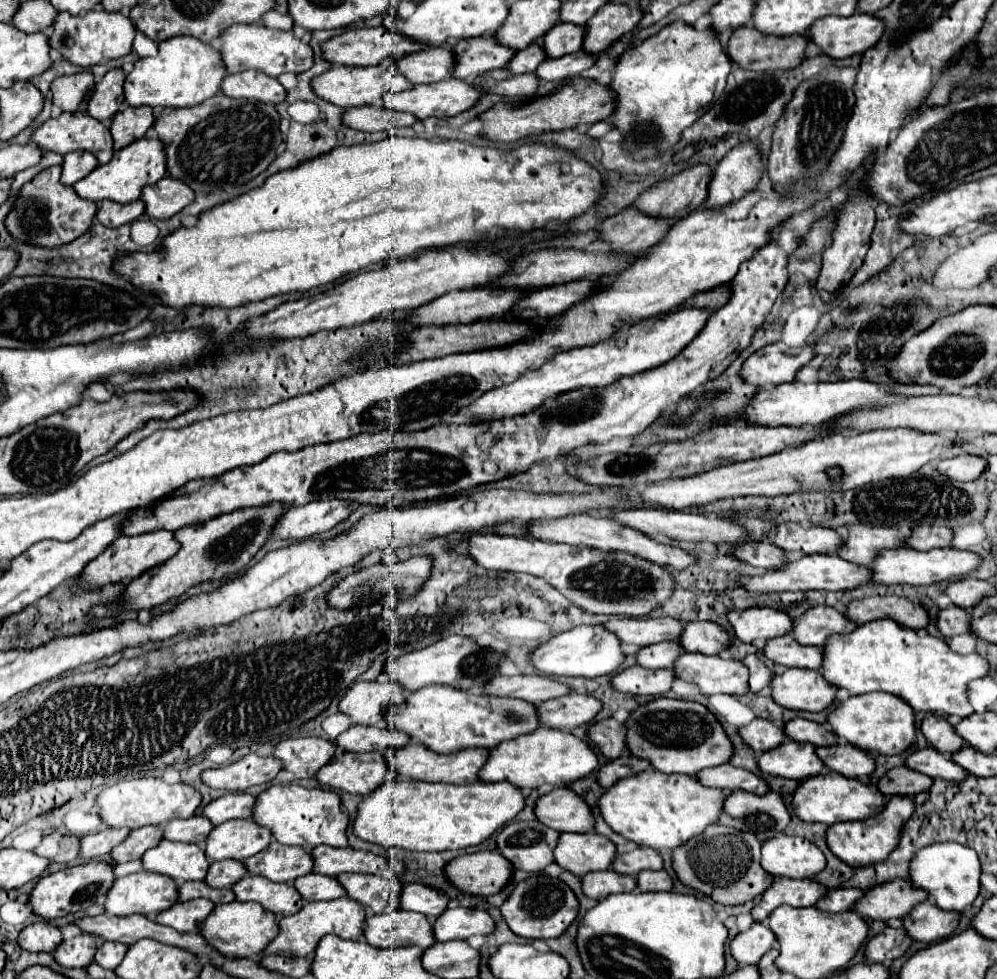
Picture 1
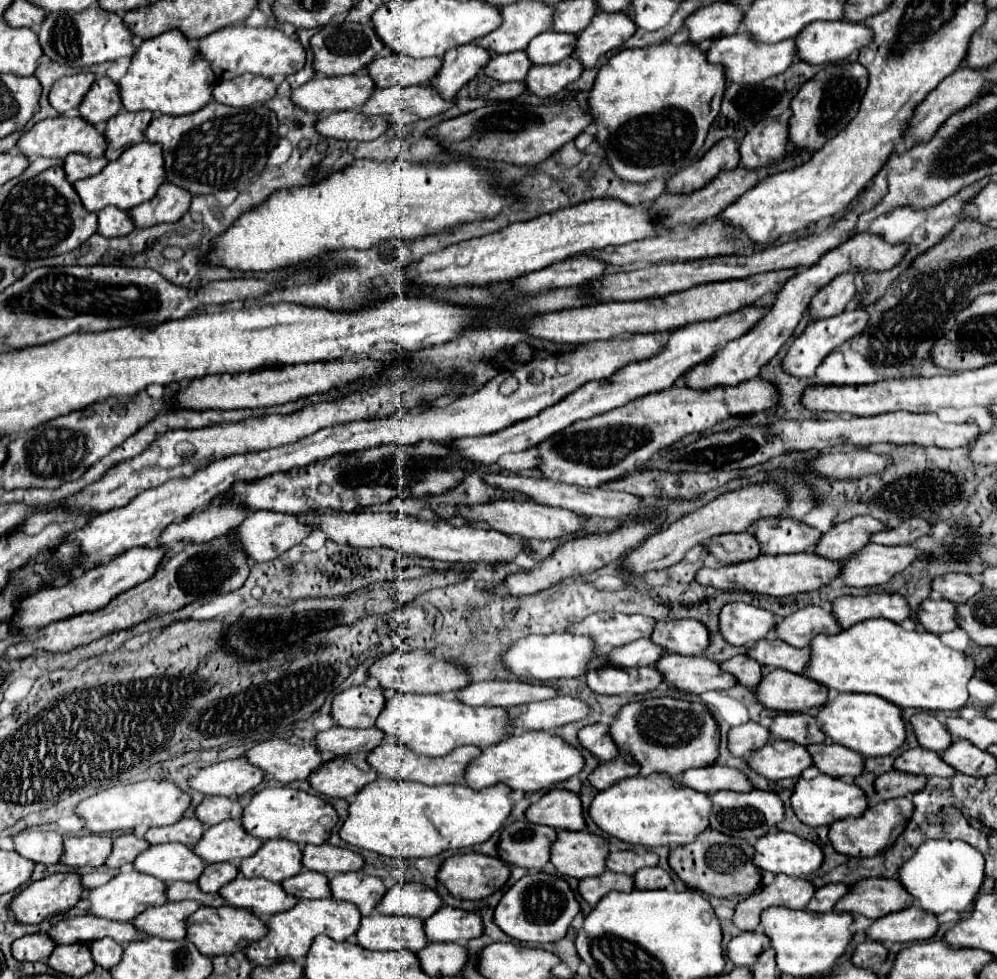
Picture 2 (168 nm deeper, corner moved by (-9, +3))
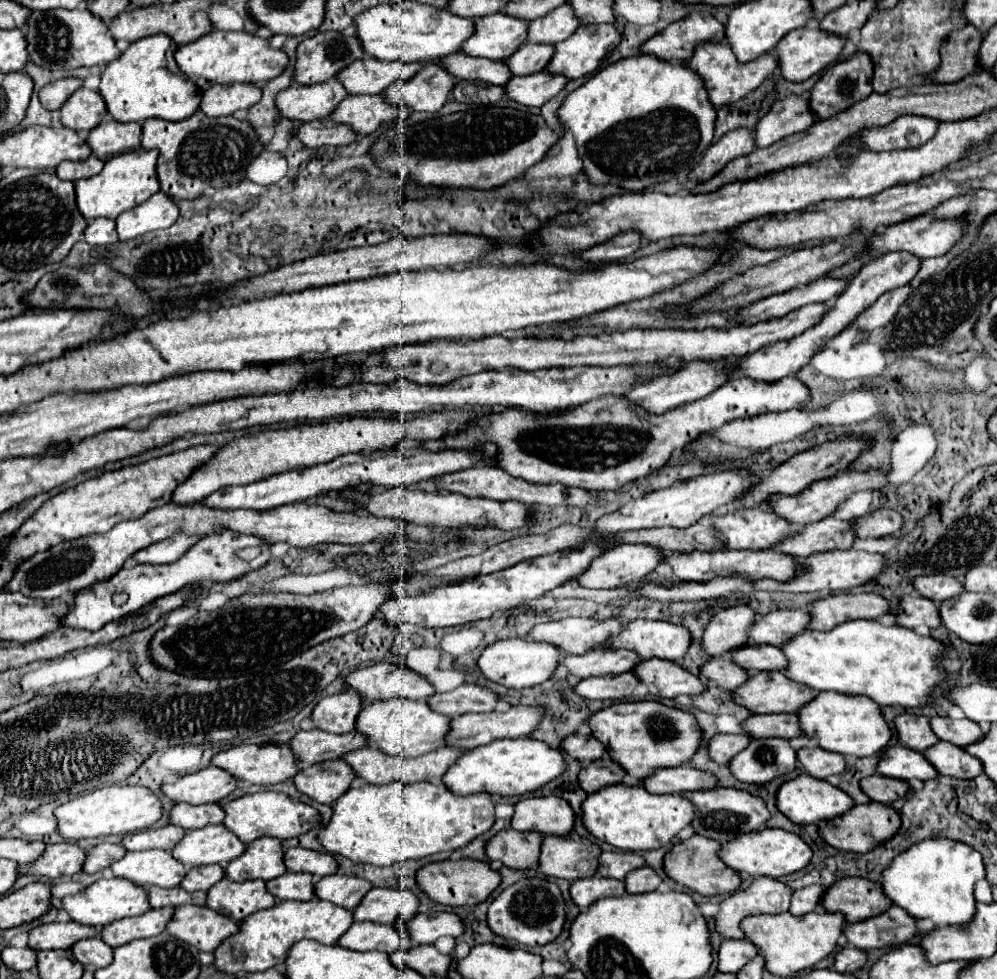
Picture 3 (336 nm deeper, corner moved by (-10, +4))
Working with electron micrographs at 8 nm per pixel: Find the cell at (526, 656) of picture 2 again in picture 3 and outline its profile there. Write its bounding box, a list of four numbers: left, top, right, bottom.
[478,640,560,688]

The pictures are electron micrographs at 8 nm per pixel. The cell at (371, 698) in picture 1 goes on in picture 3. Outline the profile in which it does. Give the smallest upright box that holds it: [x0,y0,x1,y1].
[312,690,360,734]

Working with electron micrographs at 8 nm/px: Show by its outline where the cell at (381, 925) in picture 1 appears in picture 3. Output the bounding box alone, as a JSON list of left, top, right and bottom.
[338,922,410,952]

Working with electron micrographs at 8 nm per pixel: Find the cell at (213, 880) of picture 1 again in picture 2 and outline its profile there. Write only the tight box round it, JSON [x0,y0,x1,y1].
[197,863,239,893]

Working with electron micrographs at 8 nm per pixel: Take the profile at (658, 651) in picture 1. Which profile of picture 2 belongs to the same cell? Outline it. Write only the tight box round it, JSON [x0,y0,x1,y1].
[611,639,665,667]

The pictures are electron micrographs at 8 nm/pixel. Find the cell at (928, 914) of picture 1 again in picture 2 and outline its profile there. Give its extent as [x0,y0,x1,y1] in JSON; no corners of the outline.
[867,905,939,943]

